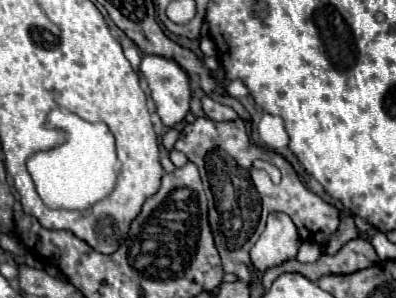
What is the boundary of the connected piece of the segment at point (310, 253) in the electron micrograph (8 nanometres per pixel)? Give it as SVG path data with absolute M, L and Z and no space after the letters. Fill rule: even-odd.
M302 242L300 250L298 250L298 260L300 262L316 262L322 256L322 250L318 244L310 244L310 242Z

